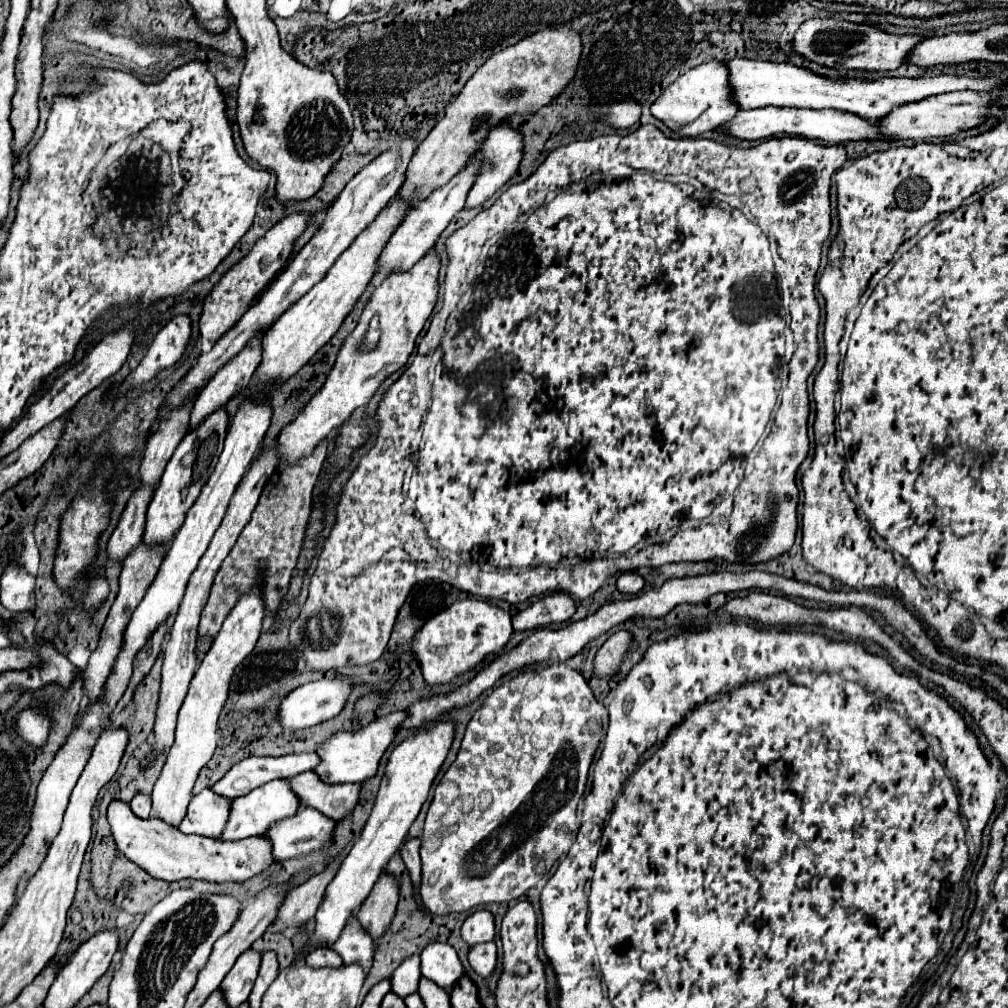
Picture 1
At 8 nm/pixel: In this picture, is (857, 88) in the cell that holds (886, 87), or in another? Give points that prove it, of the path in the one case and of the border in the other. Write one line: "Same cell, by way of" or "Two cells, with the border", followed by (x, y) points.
Same cell, by way of (871, 91)

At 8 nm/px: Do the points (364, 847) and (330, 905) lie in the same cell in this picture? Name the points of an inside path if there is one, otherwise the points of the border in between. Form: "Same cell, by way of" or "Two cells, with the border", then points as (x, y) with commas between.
Same cell, by way of (350, 876)

